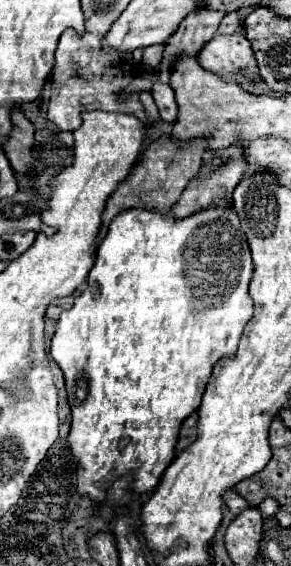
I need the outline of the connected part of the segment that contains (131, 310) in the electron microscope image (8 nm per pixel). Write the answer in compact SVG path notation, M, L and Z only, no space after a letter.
M129 209L125 213L119 213L113 223L109 225L107 237L101 241L97 249L97 259L93 269L87 277L87 289L81 293L81 297L75 299L73 309L63 311L61 319L57 323L57 331L51 339L51 357L57 361L65 375L65 385L69 393L69 405L71 405L71 431L67 435L67 447L77 457L77 491L81 497L89 497L93 505L101 505L105 501L105 493L111 487L111 483L121 475L133 475L131 491L135 493L149 493L157 487L163 471L169 467L169 463L175 457L175 445L179 437L181 423L199 409L201 397L205 393L205 387L209 383L209 377L223 357L235 357L237 343L241 337L241 331L245 323L253 315L253 301L249 297L249 281L253 275L253 261L251 251L247 245L247 237L241 231L239 217L233 209L203 209L191 217L185 217L181 221L175 221L171 213L157 213L157 211L145 211L145 209Z

